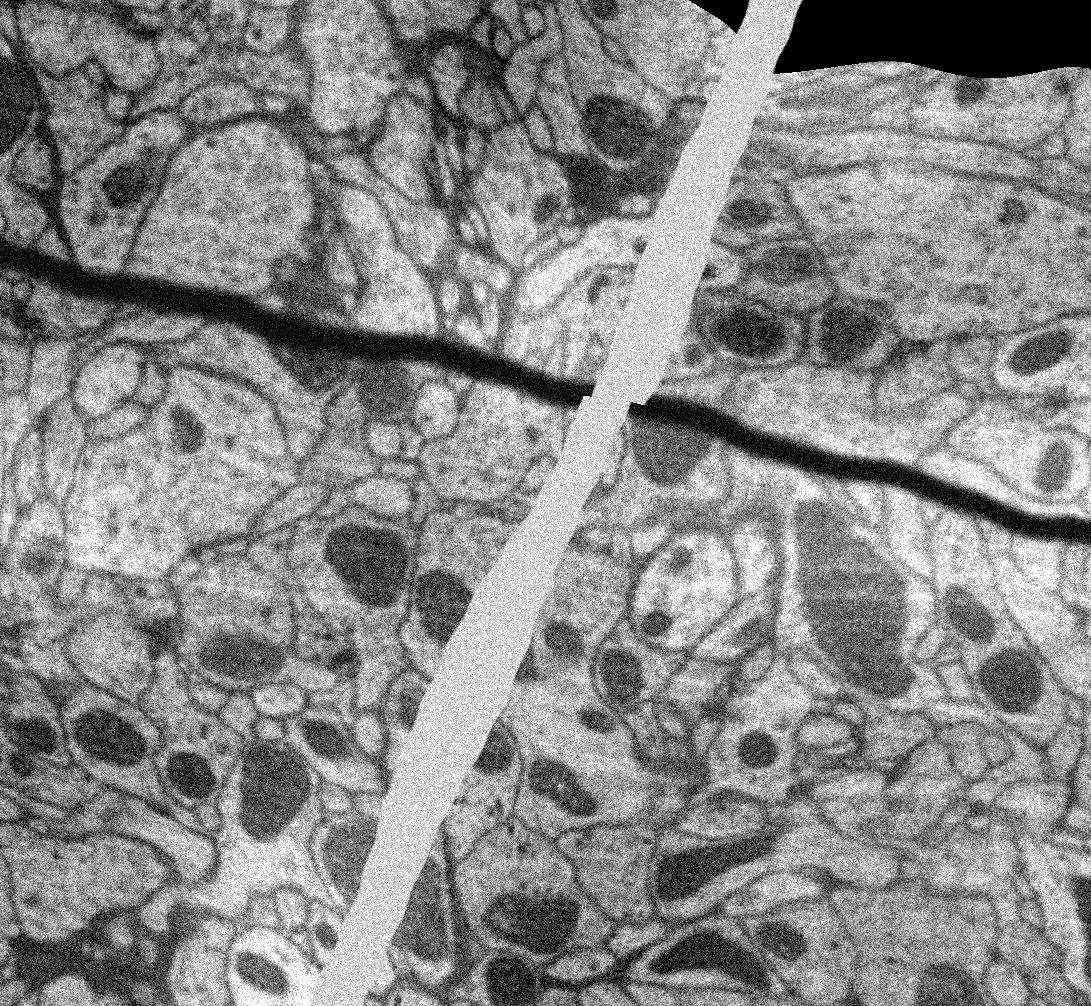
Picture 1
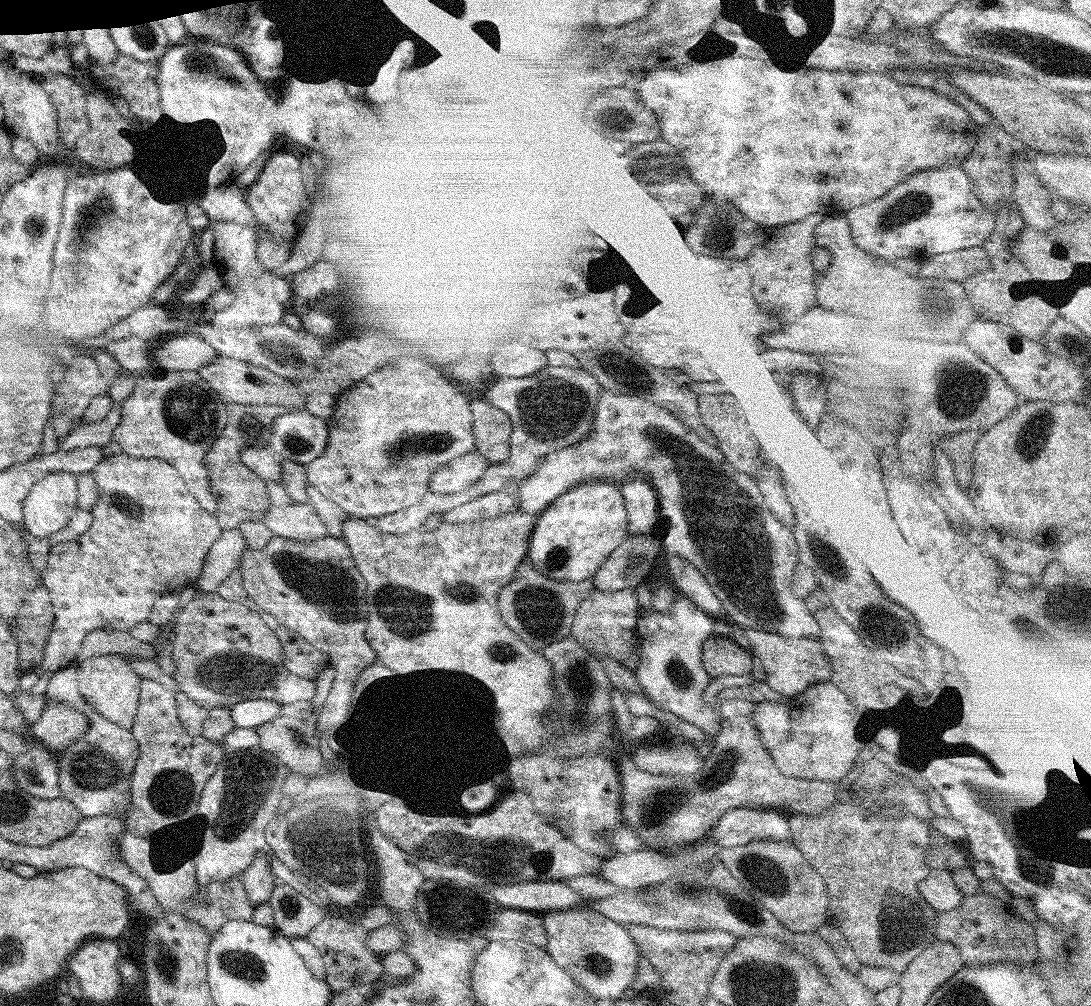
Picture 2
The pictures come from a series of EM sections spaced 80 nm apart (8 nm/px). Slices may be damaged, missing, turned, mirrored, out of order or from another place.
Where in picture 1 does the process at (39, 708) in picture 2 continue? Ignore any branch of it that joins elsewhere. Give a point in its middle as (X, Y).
(34, 562)

